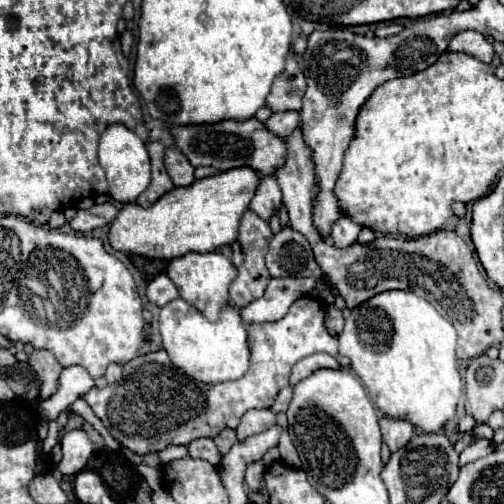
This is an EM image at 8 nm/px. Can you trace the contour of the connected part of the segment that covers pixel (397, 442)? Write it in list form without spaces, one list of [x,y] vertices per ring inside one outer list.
[[[384,416],[380,420],[380,430],[382,430],[382,440],[390,446],[392,452],[402,448],[416,432],[416,426],[408,420],[402,418],[388,418]]]

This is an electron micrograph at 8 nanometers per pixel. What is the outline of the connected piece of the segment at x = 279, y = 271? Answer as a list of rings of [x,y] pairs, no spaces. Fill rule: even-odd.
[[[284,226],[278,234],[274,234],[270,242],[270,250],[266,254],[266,266],[272,276],[310,276],[316,280],[324,280],[324,272],[316,264],[312,256],[312,248],[308,240],[296,232],[292,226]]]

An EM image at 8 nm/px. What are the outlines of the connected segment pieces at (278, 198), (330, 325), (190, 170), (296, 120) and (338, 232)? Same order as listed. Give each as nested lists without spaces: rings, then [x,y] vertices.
[[[274,176],[260,178],[250,202],[250,210],[254,210],[260,218],[268,220],[272,214],[278,212],[280,206],[282,206],[282,192],[280,186],[276,184],[276,178]]]
[[[330,304],[326,308],[326,320],[324,320],[328,332],[332,332],[332,336],[338,336],[344,328],[344,316],[342,316],[342,310],[338,310],[334,304]]]
[[[176,148],[166,150],[166,170],[176,186],[192,186],[196,182],[194,176],[196,168],[188,164],[188,158]]]
[[[294,110],[272,114],[272,116],[266,120],[266,128],[268,128],[270,132],[274,132],[276,136],[282,136],[282,138],[290,136],[298,126],[300,126],[300,114],[294,112]]]
[[[340,218],[340,220],[332,226],[330,238],[332,238],[334,246],[338,246],[338,248],[348,248],[348,246],[352,246],[352,244],[356,242],[360,230],[362,230],[362,226],[356,224],[354,220],[350,220],[350,218]]]

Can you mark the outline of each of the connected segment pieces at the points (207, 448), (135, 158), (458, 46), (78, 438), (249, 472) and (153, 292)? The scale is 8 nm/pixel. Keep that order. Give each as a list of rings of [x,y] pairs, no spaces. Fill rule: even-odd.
[[[212,438],[194,440],[192,444],[188,444],[188,452],[190,452],[192,458],[206,460],[206,462],[210,462],[210,464],[218,464],[218,462],[220,462],[220,454],[218,454]]]
[[[112,124],[106,128],[106,132],[100,138],[100,146],[98,146],[98,158],[100,158],[100,166],[106,172],[110,190],[108,194],[116,200],[116,202],[134,202],[150,184],[150,158],[146,152],[146,144],[126,126],[122,124]]]
[[[474,30],[456,34],[448,46],[448,52],[464,52],[484,64],[490,64],[494,58],[494,48],[488,42],[488,38],[484,38],[480,32],[474,32]]]
[[[72,430],[62,438],[62,460],[56,464],[56,470],[64,476],[76,476],[88,464],[94,446],[88,440],[86,432]]]
[[[258,460],[256,464],[248,464],[248,468],[246,468],[246,484],[248,484],[250,490],[260,488],[260,480],[262,480],[264,470],[266,470],[266,464],[262,460]]]
[[[160,274],[160,276],[156,276],[156,278],[148,284],[146,296],[148,296],[150,302],[154,302],[154,304],[158,304],[158,306],[164,306],[164,304],[168,304],[170,300],[178,298],[180,294],[178,294],[178,288],[172,284],[172,280],[170,280],[166,274]]]

